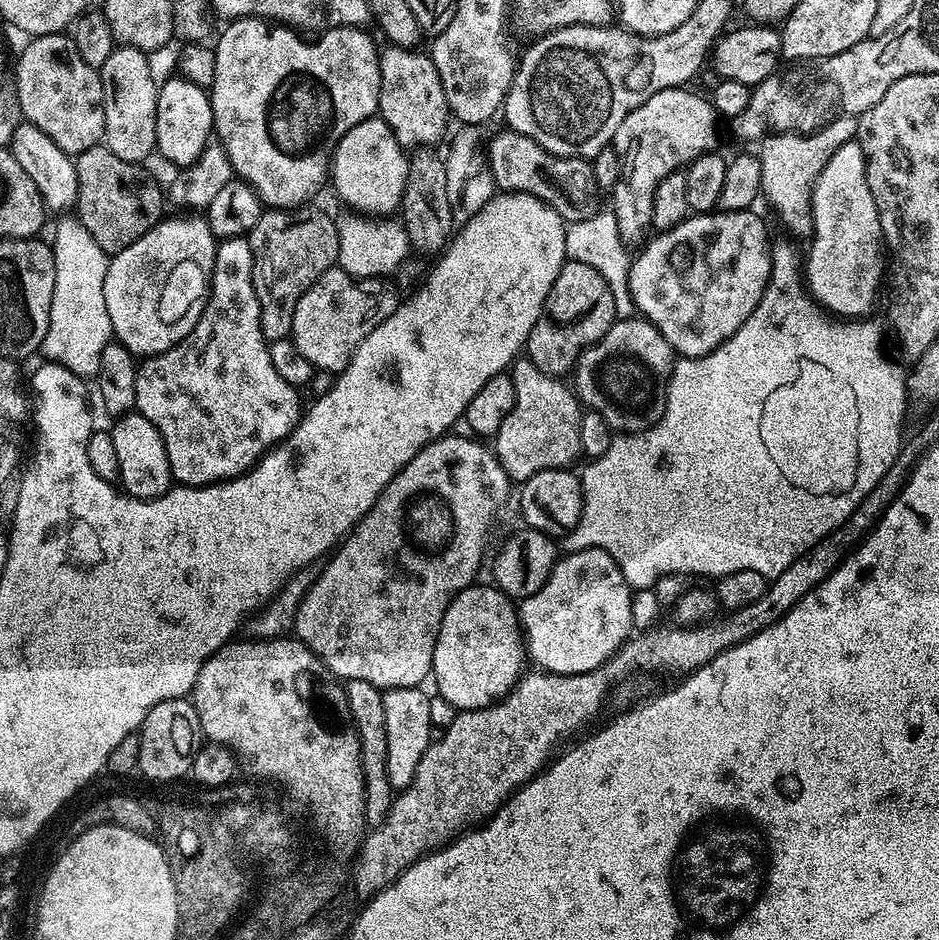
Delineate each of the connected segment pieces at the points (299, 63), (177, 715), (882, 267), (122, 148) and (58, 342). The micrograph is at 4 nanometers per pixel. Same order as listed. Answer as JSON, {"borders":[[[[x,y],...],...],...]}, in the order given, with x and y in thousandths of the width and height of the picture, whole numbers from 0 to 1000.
{"borders":[[[[260,17],[257,21],[248,21],[243,30],[234,38],[234,44],[228,47],[230,65],[228,66],[228,87],[224,95],[226,107],[226,139],[229,148],[239,157],[243,165],[248,184],[260,195],[264,196],[278,214],[286,222],[306,223],[317,221],[329,216],[328,213],[340,202],[351,187],[354,165],[358,163],[358,156],[363,147],[371,141],[381,130],[393,128],[401,122],[405,114],[405,55],[394,39],[379,28],[364,30],[350,30],[333,47],[327,47],[318,43],[316,35],[306,28],[291,28],[286,22],[278,21],[271,17]]],[[[203,744],[174,745],[155,760],[147,776],[147,821],[158,830],[187,830],[204,819],[209,800],[215,790],[213,765]]],[[[904,151],[880,172],[875,185],[865,199],[865,223],[868,250],[863,255],[865,265],[858,268],[858,300],[867,319],[883,333],[895,338],[916,338],[929,328],[937,297],[944,294],[944,261],[937,239],[935,219],[922,189],[922,167],[915,153]]],[[[124,49],[117,60],[113,62],[113,66],[105,73],[106,86],[109,87],[109,96],[111,97],[111,148],[109,150],[111,156],[116,157],[121,164],[126,164],[126,168],[130,168],[140,174],[152,176],[153,169],[158,165],[163,165],[166,162],[166,110],[168,109],[168,84],[162,78],[162,68],[159,56],[149,55],[146,51],[134,51],[131,49]]],[[[65,229],[60,238],[61,248],[53,257],[60,288],[58,317],[45,379],[48,384],[70,389],[70,394],[81,401],[101,401],[106,394],[109,372],[120,361],[111,312],[117,272],[109,266],[109,262],[104,262],[104,257],[100,257],[100,253],[96,253],[96,245],[92,245],[80,229]]]]}

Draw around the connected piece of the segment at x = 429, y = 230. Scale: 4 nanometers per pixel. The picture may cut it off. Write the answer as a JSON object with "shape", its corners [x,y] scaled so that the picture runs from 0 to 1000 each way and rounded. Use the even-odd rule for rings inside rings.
{"shape":[[[442,159],[436,165],[432,196],[427,213],[426,229],[430,244],[433,247],[436,263],[443,269],[470,269],[480,256],[483,247],[481,243],[481,226],[483,217],[479,201],[479,188],[474,171],[460,164],[459,159]]]}

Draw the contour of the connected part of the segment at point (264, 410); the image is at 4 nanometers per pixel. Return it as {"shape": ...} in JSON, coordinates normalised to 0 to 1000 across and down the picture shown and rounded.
{"shape":[[[250,251],[244,255],[234,255],[230,261],[230,278],[226,284],[226,297],[222,307],[222,320],[215,330],[215,334],[211,338],[211,343],[203,353],[193,366],[187,369],[169,374],[166,379],[159,379],[148,384],[145,394],[145,432],[144,437],[149,438],[155,445],[160,445],[160,449],[164,449],[164,453],[168,453],[168,457],[175,467],[177,474],[177,483],[181,487],[181,500],[183,501],[183,510],[192,517],[212,517],[214,515],[228,515],[247,510],[248,506],[259,506],[265,498],[272,495],[273,490],[281,484],[282,481],[294,476],[295,472],[307,467],[307,463],[315,456],[315,452],[319,450],[322,441],[322,430],[319,434],[319,421],[317,413],[296,398],[292,394],[292,388],[288,381],[286,363],[281,361],[279,355],[279,347],[277,346],[277,327],[275,326],[275,317],[271,313],[271,300],[268,299],[268,267],[266,266],[266,257],[258,251]]]}

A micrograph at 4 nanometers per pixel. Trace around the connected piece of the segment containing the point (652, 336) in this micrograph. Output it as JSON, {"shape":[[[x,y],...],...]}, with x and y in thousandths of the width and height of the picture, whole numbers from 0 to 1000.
{"shape":[[[657,339],[637,365],[622,371],[611,393],[611,413],[619,431],[641,440],[657,461],[685,460],[705,445],[717,386],[716,369],[691,340]]]}

